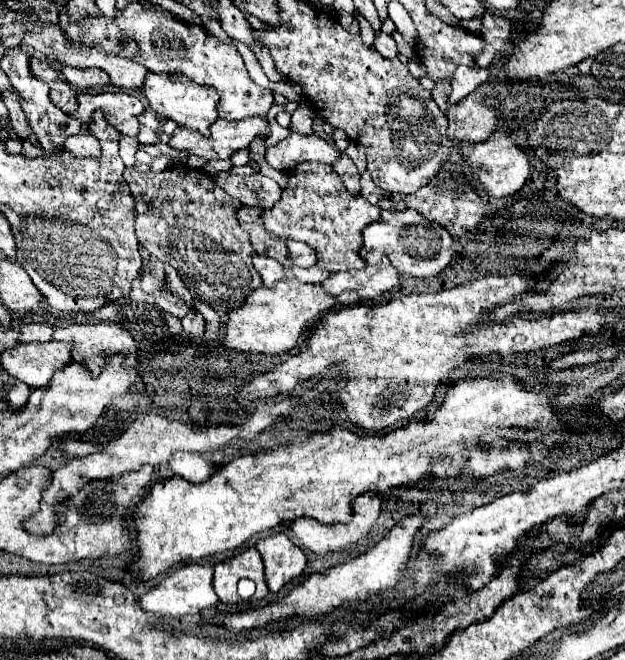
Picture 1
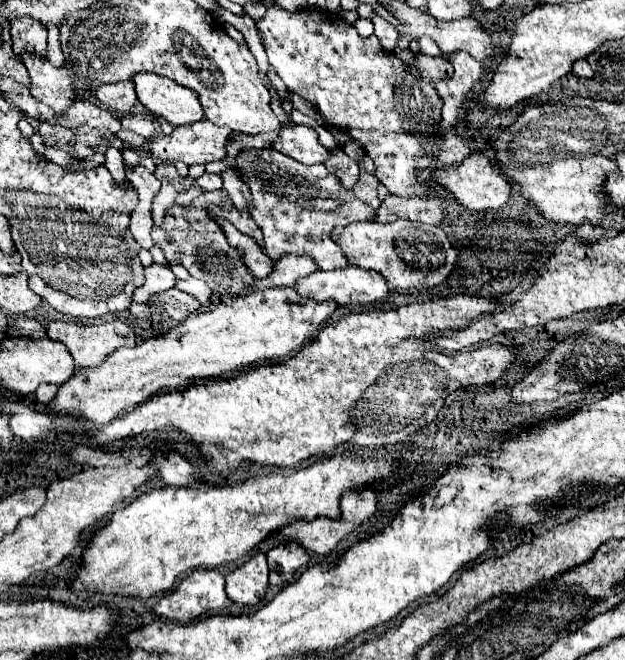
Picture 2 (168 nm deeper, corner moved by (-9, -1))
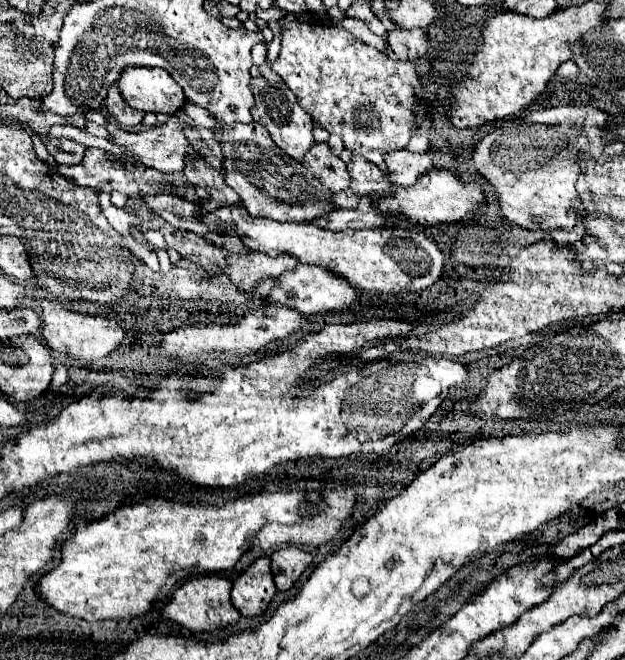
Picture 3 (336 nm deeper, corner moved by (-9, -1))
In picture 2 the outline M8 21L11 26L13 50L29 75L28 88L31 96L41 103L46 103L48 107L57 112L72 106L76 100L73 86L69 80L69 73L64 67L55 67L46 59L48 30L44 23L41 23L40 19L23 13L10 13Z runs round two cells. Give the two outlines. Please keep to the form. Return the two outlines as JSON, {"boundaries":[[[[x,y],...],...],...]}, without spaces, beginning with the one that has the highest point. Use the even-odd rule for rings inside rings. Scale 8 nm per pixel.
{"boundaries":[[[[10,13],[8,21],[11,26],[13,50],[18,59],[21,52],[46,56],[48,30],[40,19],[23,13]]],[[[21,52],[19,59],[27,69],[29,93],[33,98],[57,112],[76,102],[69,73],[64,67],[55,67],[46,56],[28,52]]]]}

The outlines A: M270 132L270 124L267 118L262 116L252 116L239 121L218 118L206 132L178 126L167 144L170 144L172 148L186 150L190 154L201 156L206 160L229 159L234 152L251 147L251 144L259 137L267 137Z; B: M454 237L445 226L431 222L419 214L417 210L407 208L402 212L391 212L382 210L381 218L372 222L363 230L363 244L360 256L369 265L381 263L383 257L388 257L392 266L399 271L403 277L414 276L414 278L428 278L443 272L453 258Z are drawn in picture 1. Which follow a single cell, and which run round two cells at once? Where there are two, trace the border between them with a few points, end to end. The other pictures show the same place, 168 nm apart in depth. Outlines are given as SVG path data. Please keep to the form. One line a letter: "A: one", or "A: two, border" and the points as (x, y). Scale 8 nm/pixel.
A: one
B: one

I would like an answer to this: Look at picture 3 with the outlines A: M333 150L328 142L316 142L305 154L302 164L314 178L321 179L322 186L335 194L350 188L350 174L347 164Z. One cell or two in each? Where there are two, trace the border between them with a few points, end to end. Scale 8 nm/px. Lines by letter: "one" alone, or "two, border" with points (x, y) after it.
A: one

